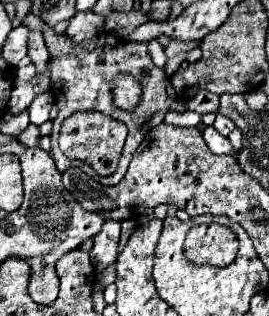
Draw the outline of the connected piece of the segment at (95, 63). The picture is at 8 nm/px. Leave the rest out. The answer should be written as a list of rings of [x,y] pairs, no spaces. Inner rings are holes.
[[[46,27],[42,31],[42,35],[44,35],[49,51],[52,95],[56,97],[56,107],[58,107],[58,117],[54,119],[54,129],[52,129],[52,137],[50,137],[52,139],[54,163],[56,163],[58,171],[62,171],[62,173],[70,167],[70,159],[66,155],[62,155],[62,151],[58,147],[58,141],[56,141],[62,121],[66,117],[70,117],[72,113],[76,113],[76,111],[100,111],[104,115],[110,115],[116,121],[122,121],[128,127],[128,139],[126,139],[126,145],[124,145],[124,151],[122,151],[116,173],[108,179],[100,179],[102,185],[116,185],[124,177],[124,173],[128,169],[128,163],[132,159],[132,153],[138,149],[142,139],[148,135],[150,129],[160,125],[164,121],[164,115],[170,111],[170,107],[176,99],[170,77],[152,63],[146,43],[134,43],[134,41],[120,39],[117,35],[104,32],[101,36],[92,40],[73,45],[66,37],[66,33],[56,33],[54,27]],[[118,73],[132,73],[142,83],[144,95],[142,95],[142,103],[138,105],[138,111],[134,111],[134,115],[118,111],[118,107],[112,105],[110,79]]]

